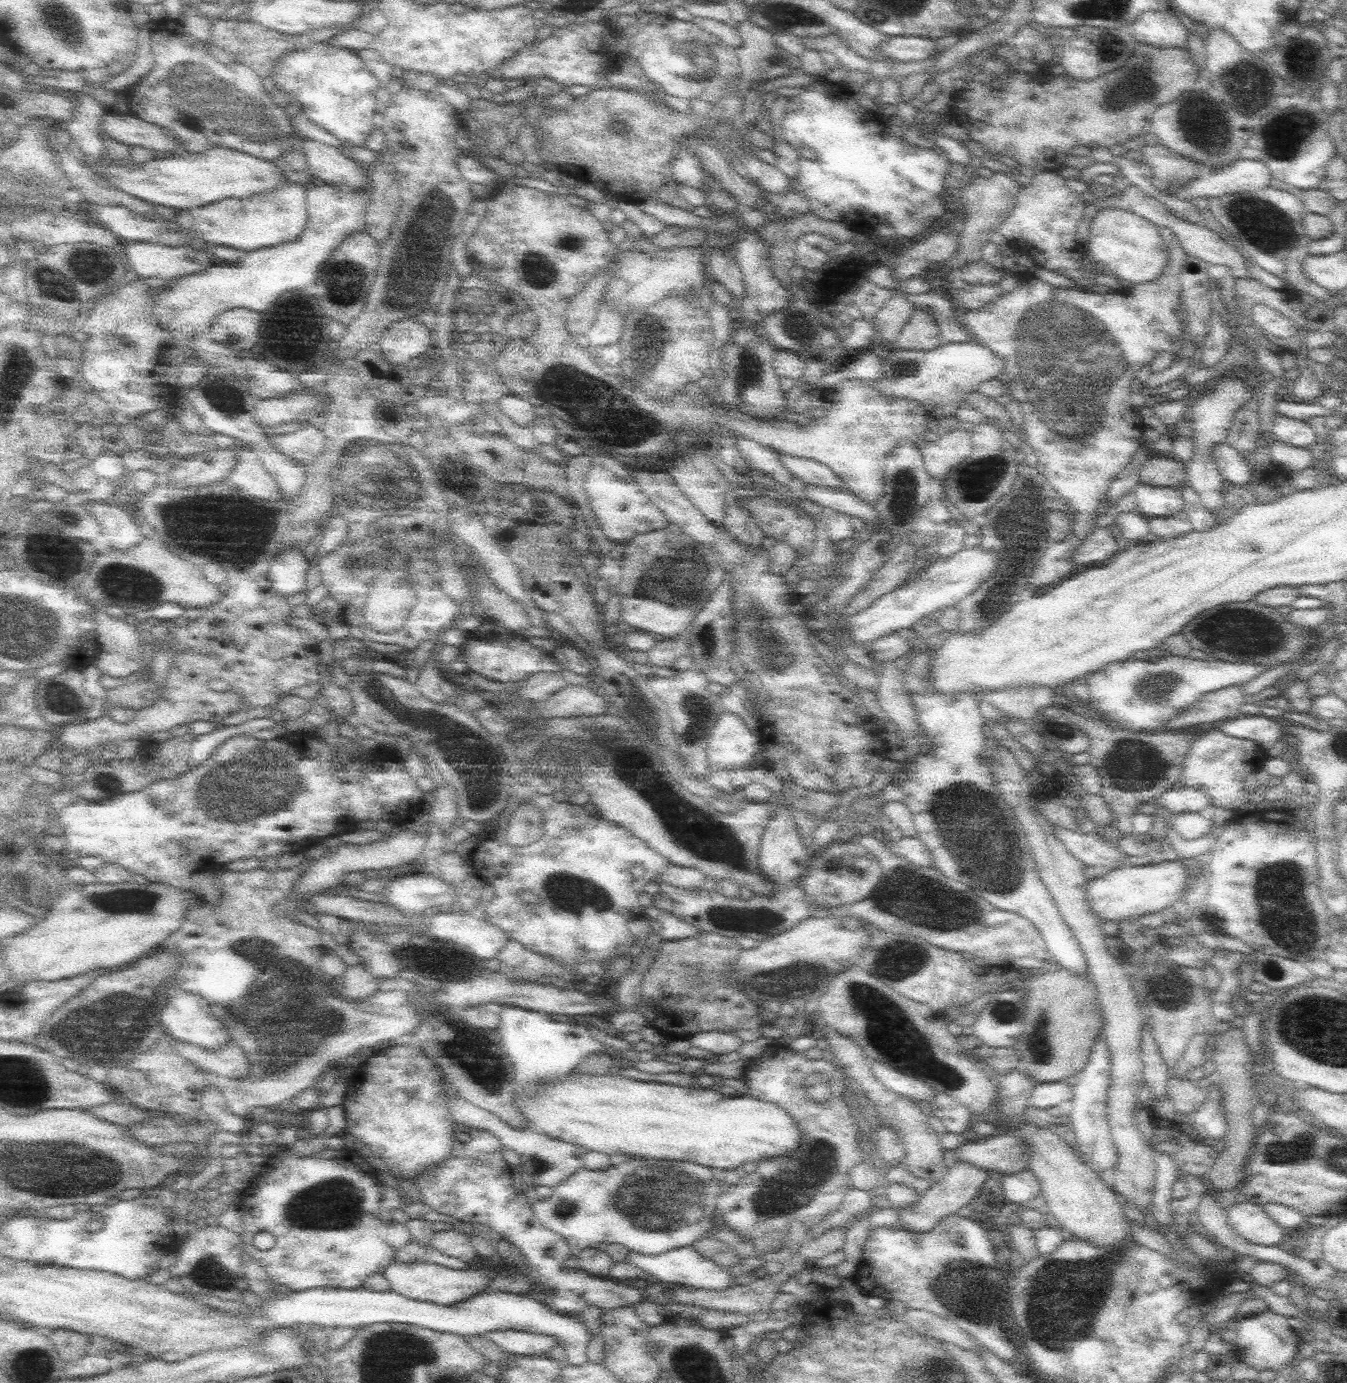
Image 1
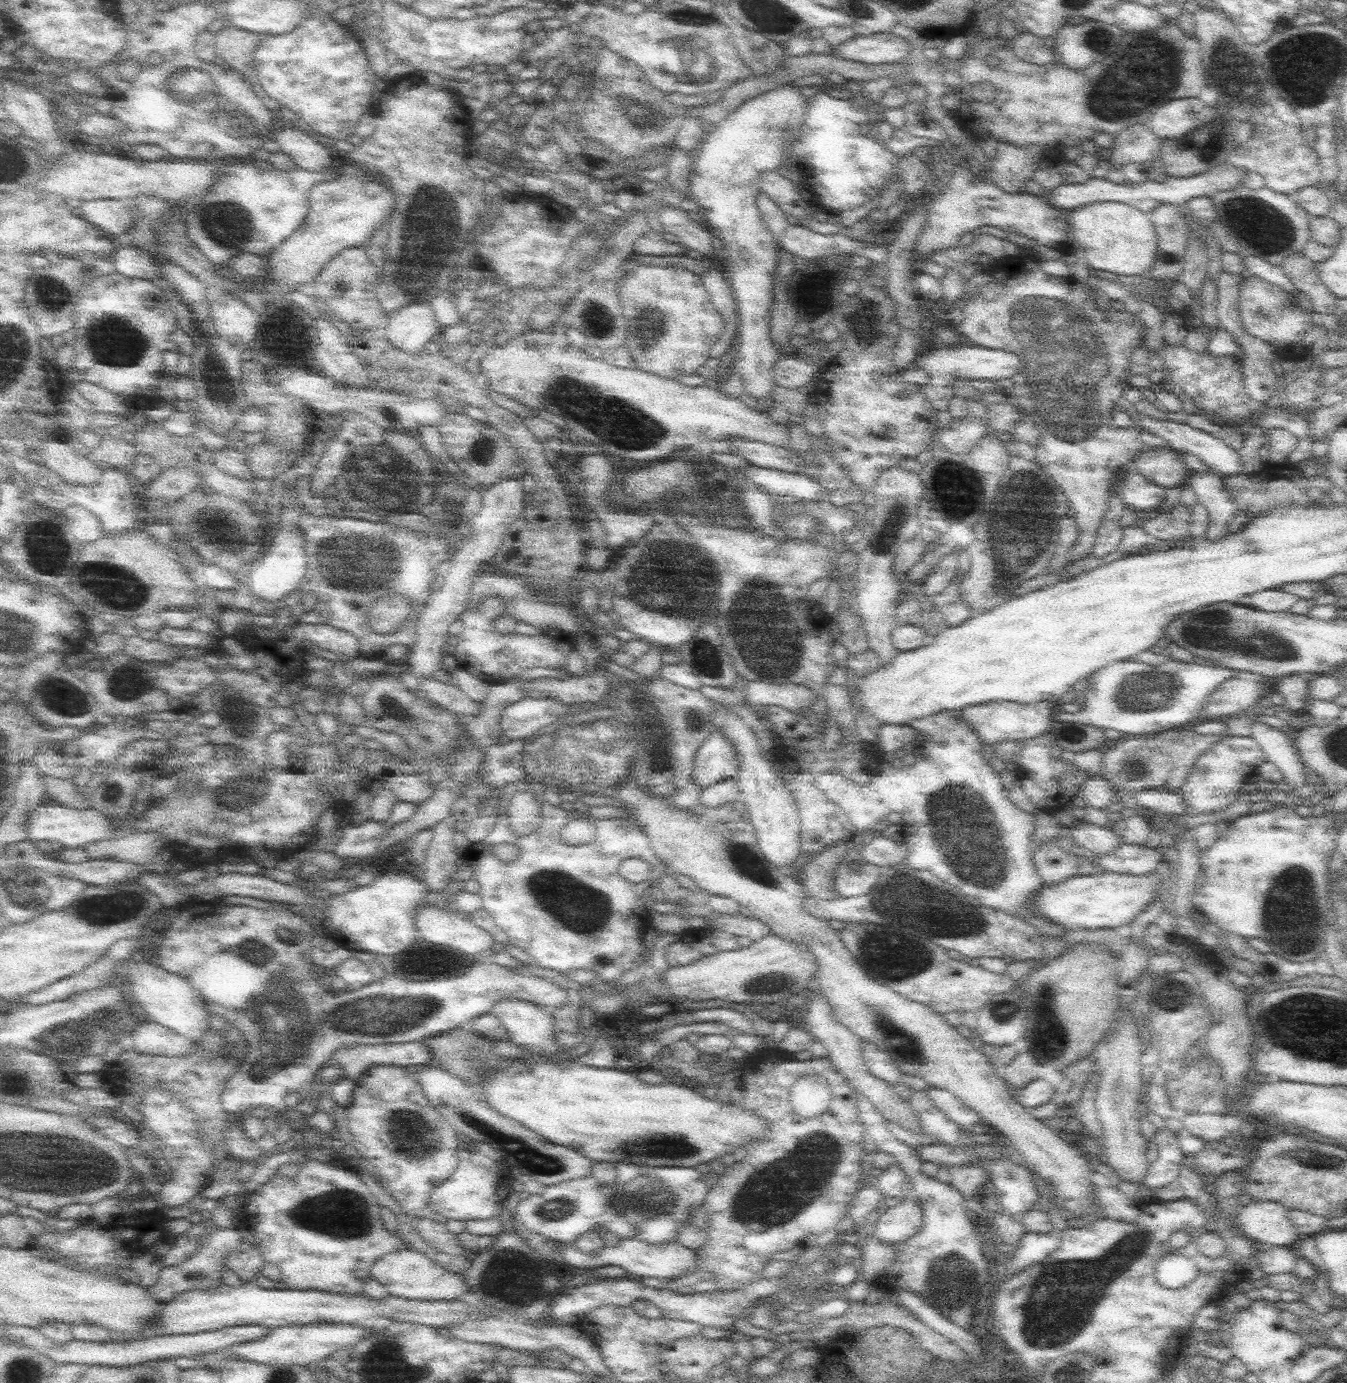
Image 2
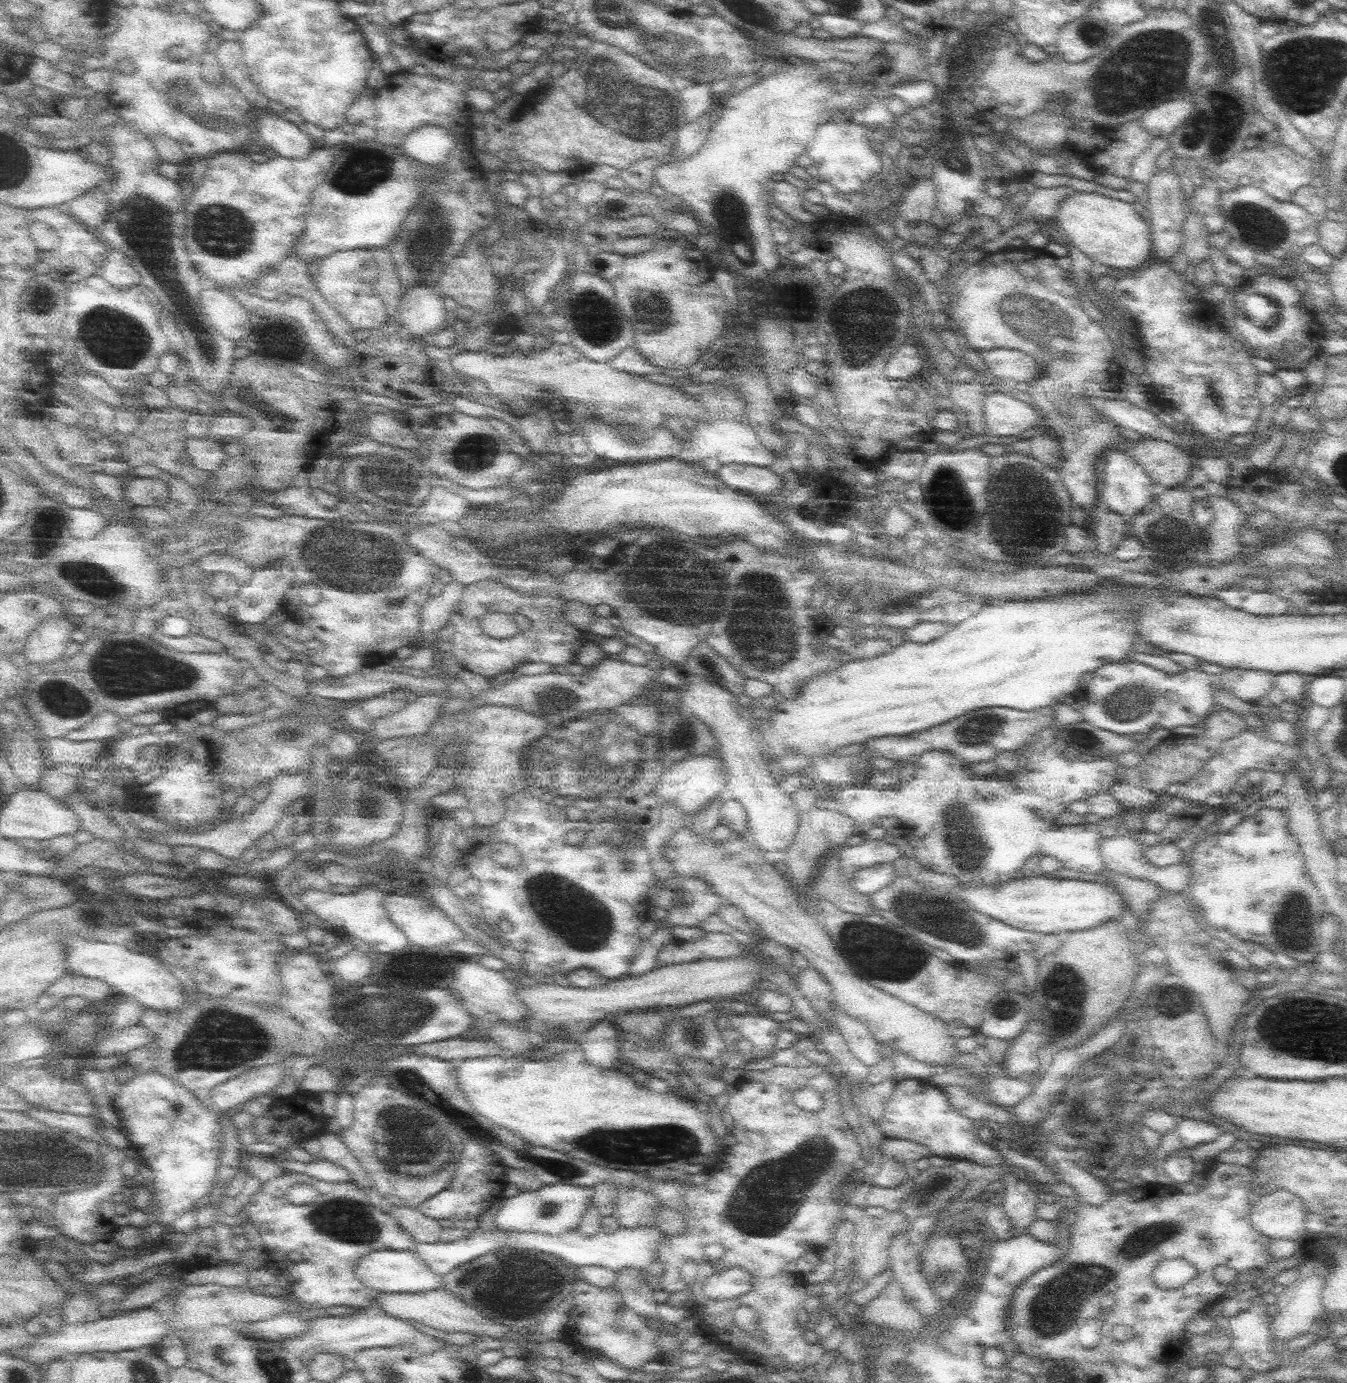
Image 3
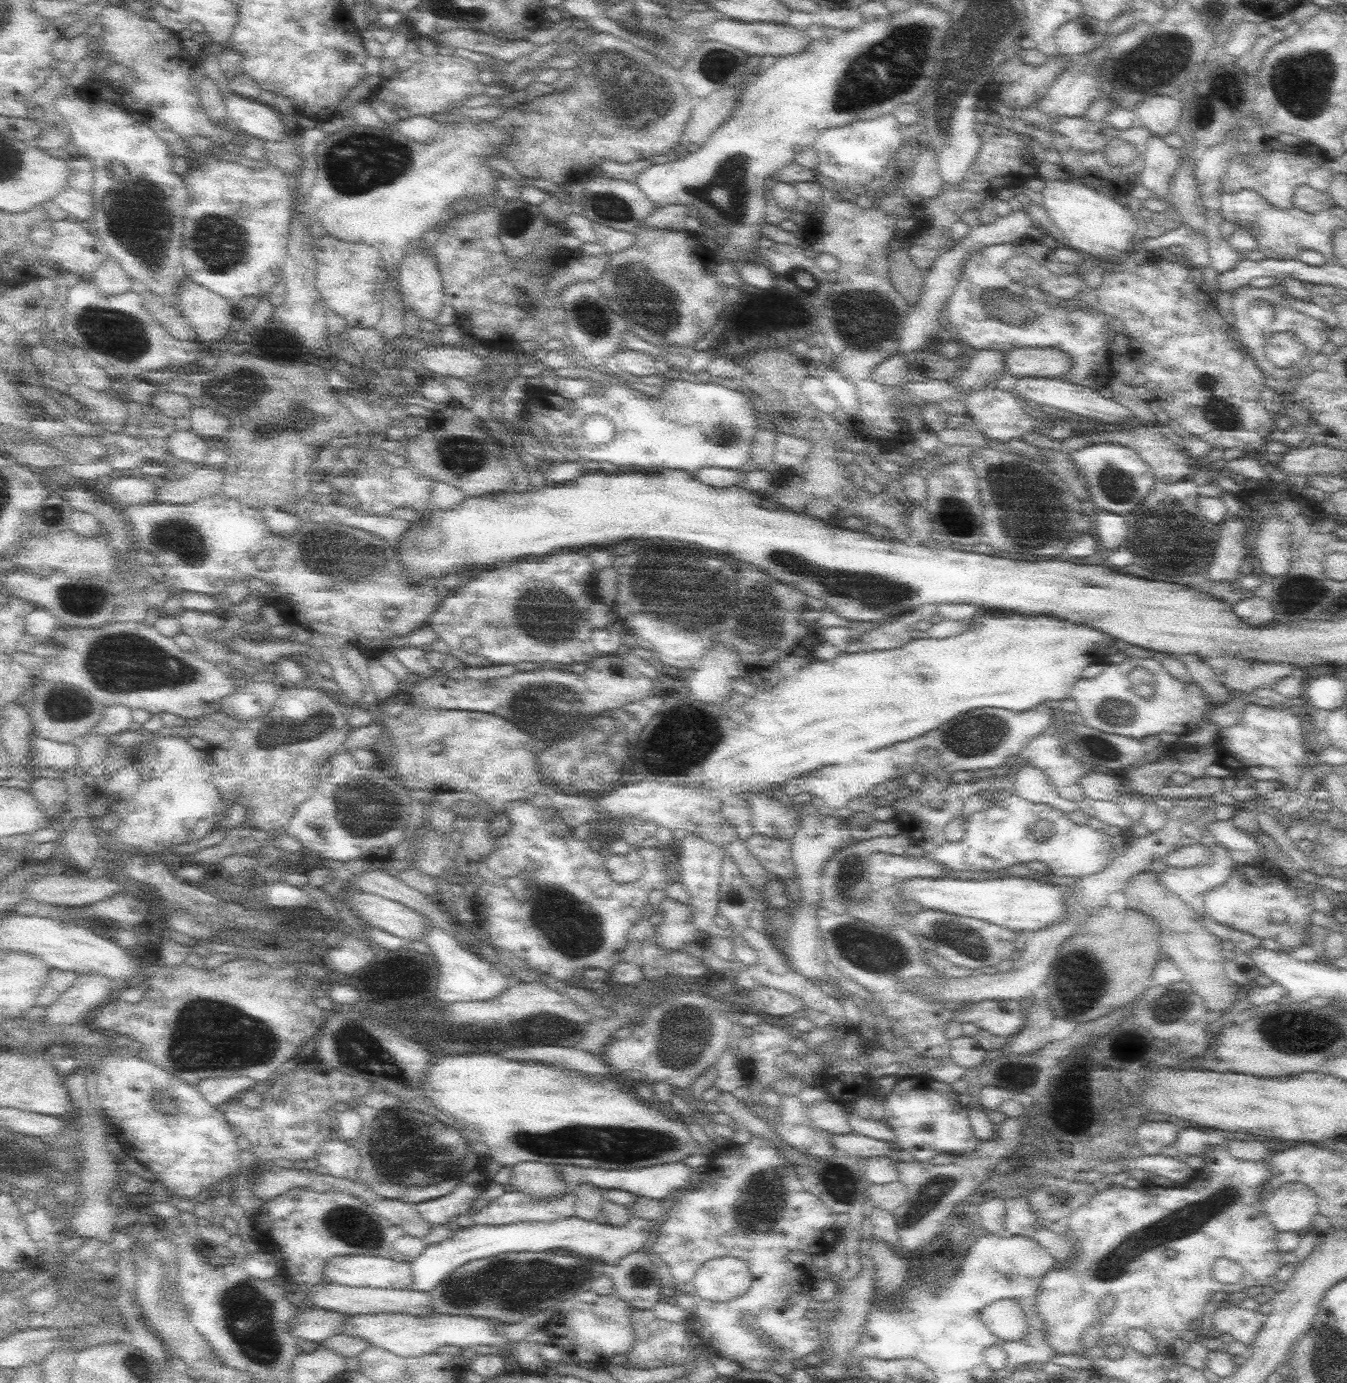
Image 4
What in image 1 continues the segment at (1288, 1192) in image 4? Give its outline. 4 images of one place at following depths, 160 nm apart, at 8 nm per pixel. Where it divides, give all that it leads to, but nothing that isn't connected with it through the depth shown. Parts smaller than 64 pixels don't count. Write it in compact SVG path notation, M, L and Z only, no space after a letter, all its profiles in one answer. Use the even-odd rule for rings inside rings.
M1242 1202L1227 1208L1227 1223L1247 1241L1264 1246L1285 1242L1289 1229L1278 1224L1263 1205Z

